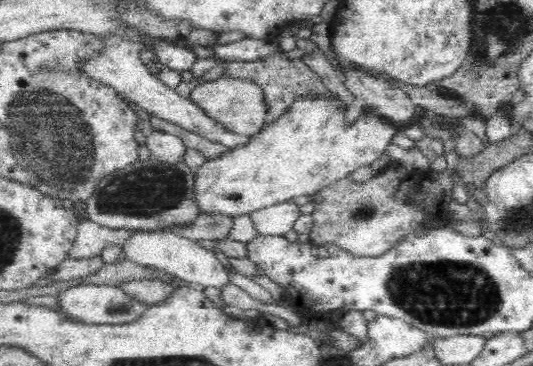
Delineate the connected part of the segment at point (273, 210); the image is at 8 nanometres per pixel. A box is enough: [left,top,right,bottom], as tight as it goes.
[249,201,301,235]

